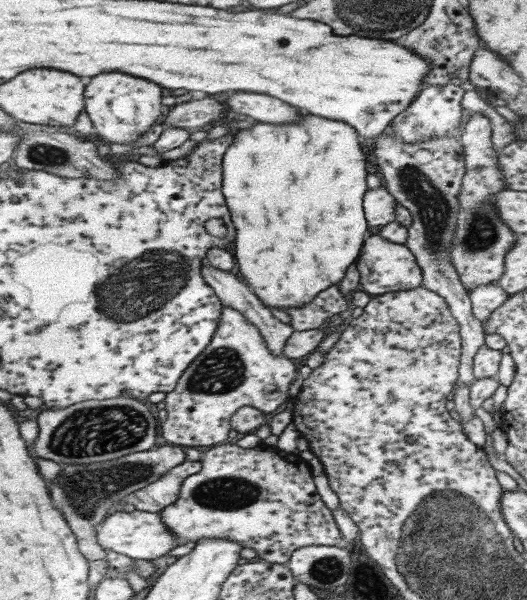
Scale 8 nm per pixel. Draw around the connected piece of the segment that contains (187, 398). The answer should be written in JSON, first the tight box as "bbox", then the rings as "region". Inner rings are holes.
{"bbox":[162,306,300,447],"region":[[[224,306],[221,324],[217,328],[208,349],[186,369],[180,382],[172,393],[164,399],[167,419],[162,425],[162,436],[173,445],[187,447],[223,445],[229,442],[228,434],[232,432],[231,419],[237,410],[252,406],[262,412],[276,412],[282,404],[294,399],[290,388],[300,378],[299,361],[282,355],[278,357],[270,350],[268,341],[261,330],[245,314],[234,308]]]}

